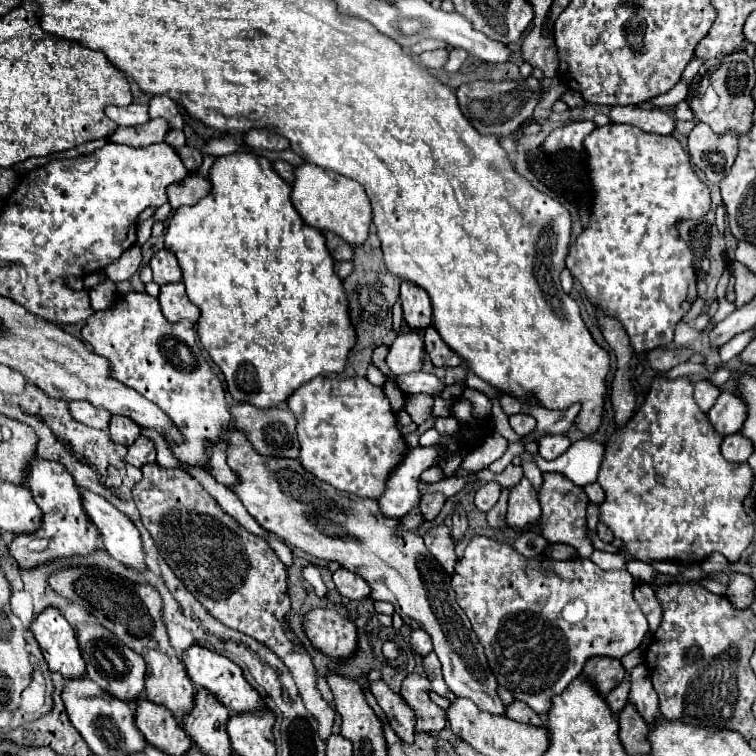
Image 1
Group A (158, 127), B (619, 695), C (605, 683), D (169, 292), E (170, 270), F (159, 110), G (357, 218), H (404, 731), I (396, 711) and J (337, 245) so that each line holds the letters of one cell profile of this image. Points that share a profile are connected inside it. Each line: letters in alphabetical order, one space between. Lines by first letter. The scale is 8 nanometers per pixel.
A
B
C
D
E
F
G
H I
J

